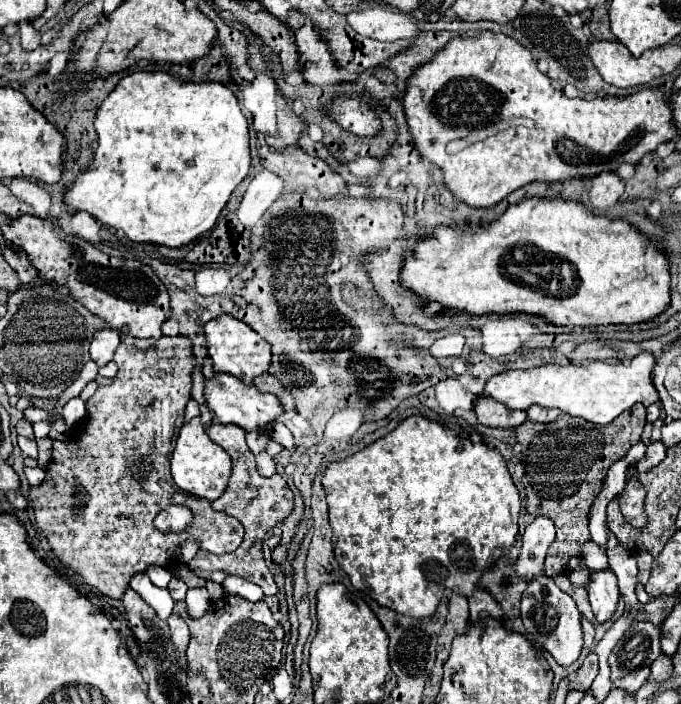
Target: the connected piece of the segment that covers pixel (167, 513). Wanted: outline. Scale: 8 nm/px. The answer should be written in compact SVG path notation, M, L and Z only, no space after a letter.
M170 505L154 518L154 528L162 533L181 533L189 526L188 508Z

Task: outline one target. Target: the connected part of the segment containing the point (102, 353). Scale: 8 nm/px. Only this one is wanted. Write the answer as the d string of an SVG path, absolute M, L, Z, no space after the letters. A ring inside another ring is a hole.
M110 328L98 330L92 338L92 344L90 344L90 358L98 366L104 366L112 360L114 350L116 350L118 344L120 344L120 340L118 340L118 334L114 330L110 330Z

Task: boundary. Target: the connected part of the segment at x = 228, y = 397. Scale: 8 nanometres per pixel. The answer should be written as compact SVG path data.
M216 374L214 380L206 380L204 396L220 424L236 424L246 432L272 426L284 414L282 402L278 402L274 394L260 394L254 384L244 384L242 380L228 374Z

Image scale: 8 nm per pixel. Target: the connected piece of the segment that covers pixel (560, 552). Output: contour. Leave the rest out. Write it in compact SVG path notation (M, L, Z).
M634 404L606 426L590 424L584 418L572 418L562 414L556 422L538 424L526 420L516 428L516 438L522 444L524 476L522 484L526 490L526 510L538 516L544 514L556 524L556 540L552 542L546 556L546 574L562 574L572 556L580 556L582 544L590 538L588 512L602 490L608 468L626 456L626 452L640 442L646 424L646 408Z

